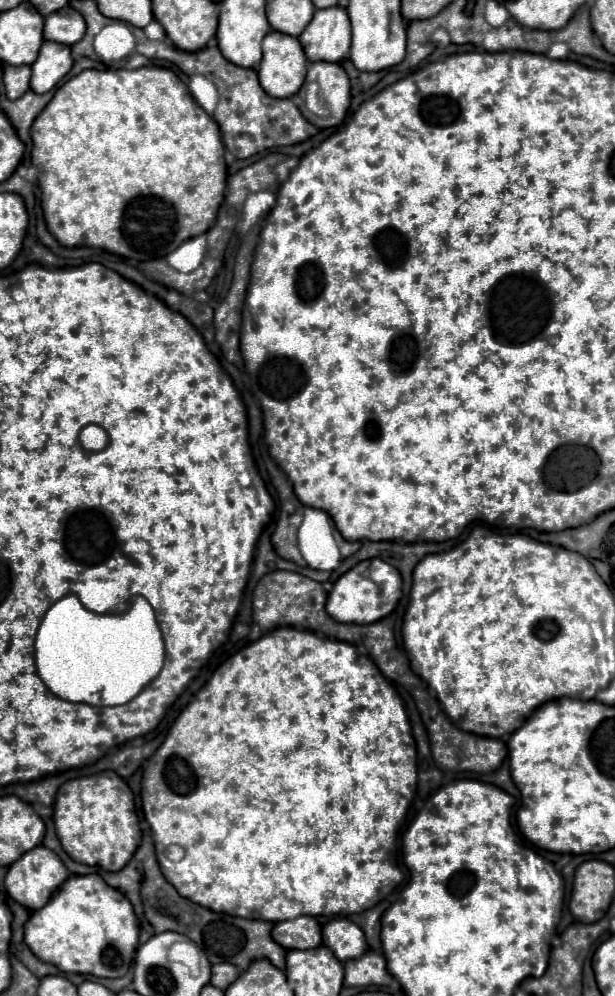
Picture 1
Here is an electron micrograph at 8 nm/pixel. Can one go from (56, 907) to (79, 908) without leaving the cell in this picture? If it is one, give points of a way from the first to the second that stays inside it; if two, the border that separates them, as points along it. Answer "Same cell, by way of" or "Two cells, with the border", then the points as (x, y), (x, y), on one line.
Same cell, by way of (71, 914)

